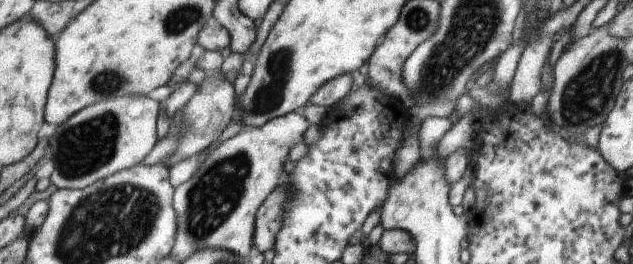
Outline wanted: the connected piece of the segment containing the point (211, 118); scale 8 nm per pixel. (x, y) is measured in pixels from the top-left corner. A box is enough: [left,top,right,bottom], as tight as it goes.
[167,69,237,169]

